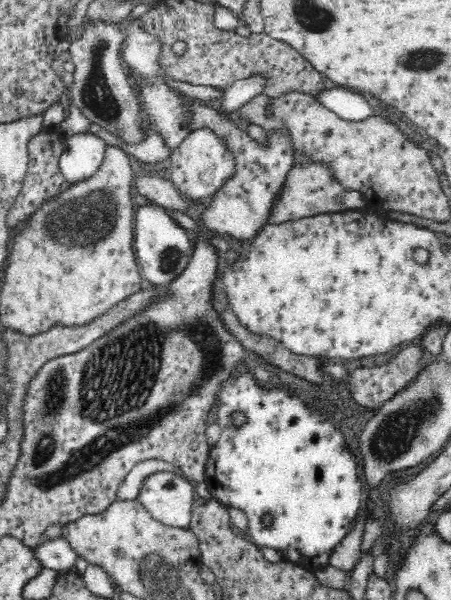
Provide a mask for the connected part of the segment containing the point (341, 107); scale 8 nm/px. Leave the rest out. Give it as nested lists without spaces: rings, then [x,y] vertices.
[[[330,88],[319,93],[318,98],[342,119],[362,121],[372,116],[373,100],[361,92],[353,92],[353,89]]]

